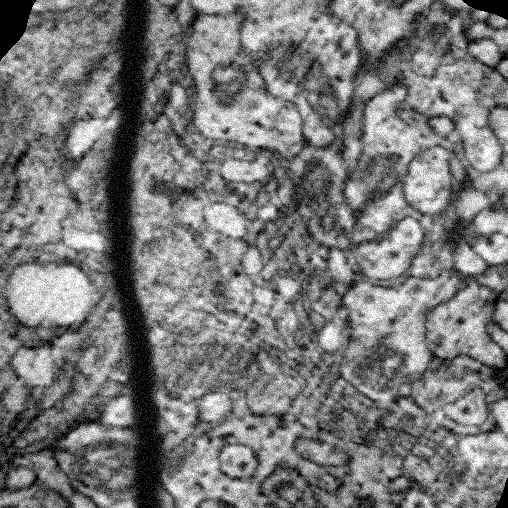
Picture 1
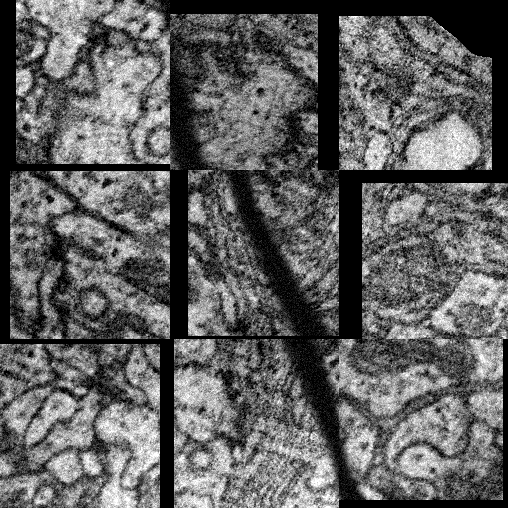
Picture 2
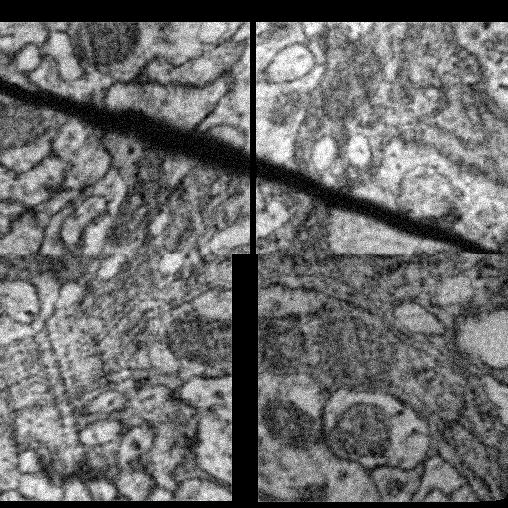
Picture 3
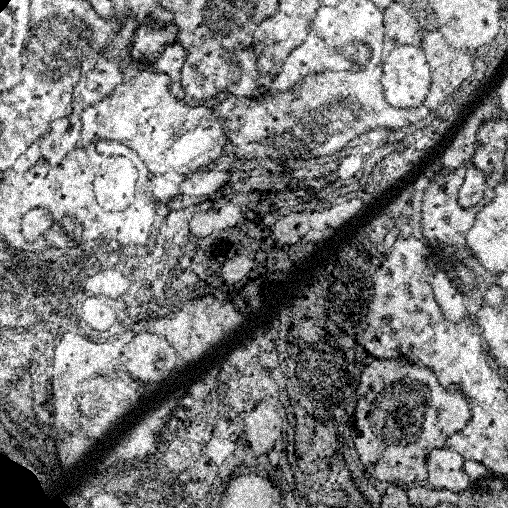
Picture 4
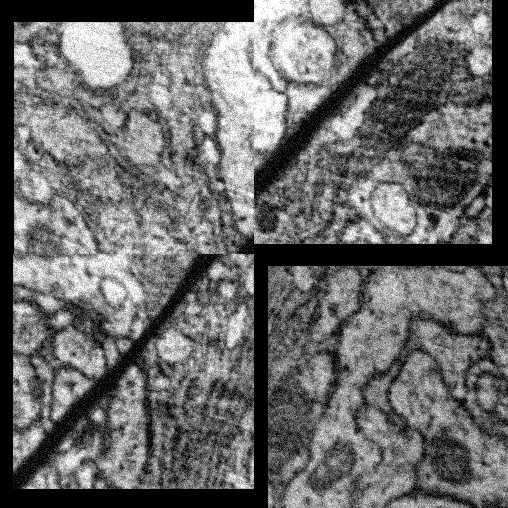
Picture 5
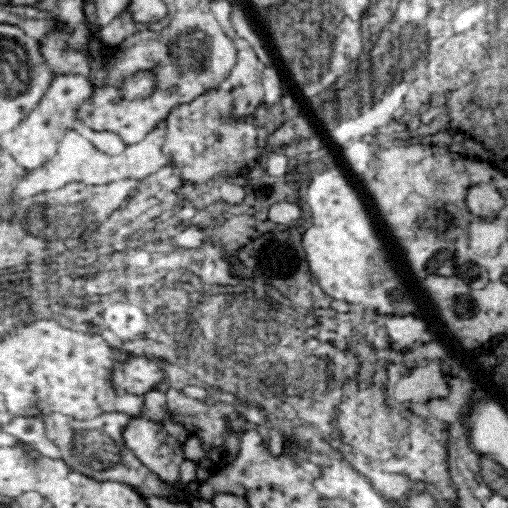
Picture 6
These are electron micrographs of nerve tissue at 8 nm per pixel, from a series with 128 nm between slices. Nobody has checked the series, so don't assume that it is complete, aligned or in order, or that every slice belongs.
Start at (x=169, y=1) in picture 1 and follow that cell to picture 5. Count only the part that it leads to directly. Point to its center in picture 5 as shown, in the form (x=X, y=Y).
(x=482, y=59)

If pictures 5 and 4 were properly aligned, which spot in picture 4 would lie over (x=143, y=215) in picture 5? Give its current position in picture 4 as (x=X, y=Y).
(x=309, y=381)

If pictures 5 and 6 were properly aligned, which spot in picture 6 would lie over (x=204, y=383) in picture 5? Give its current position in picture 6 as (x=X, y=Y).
(x=100, y=295)

